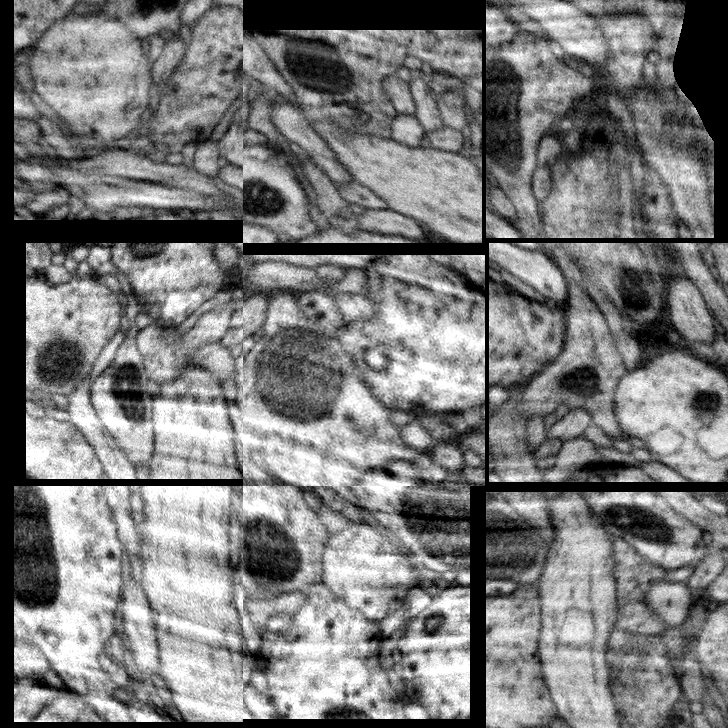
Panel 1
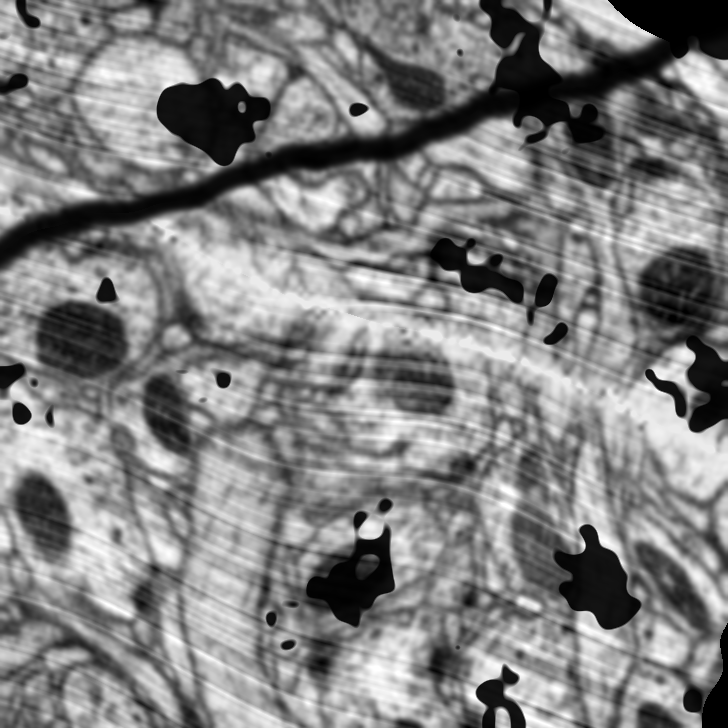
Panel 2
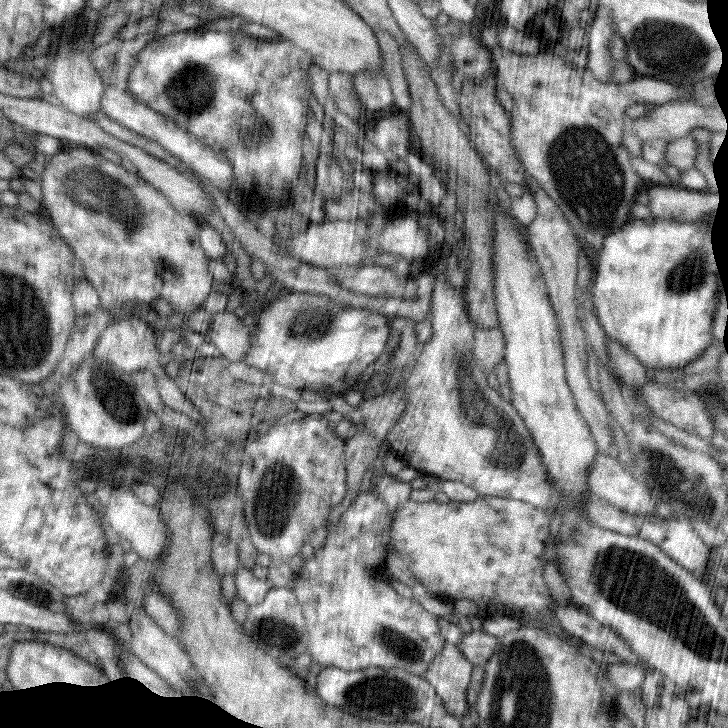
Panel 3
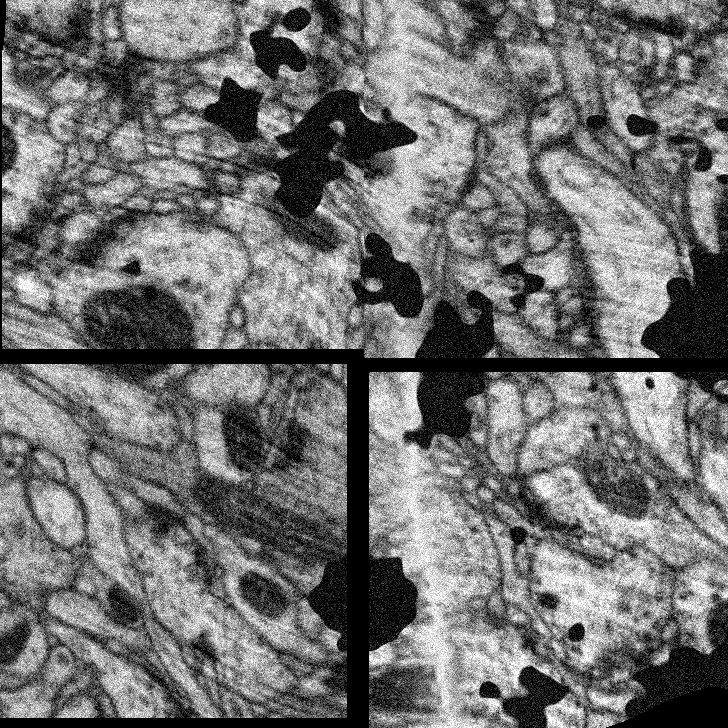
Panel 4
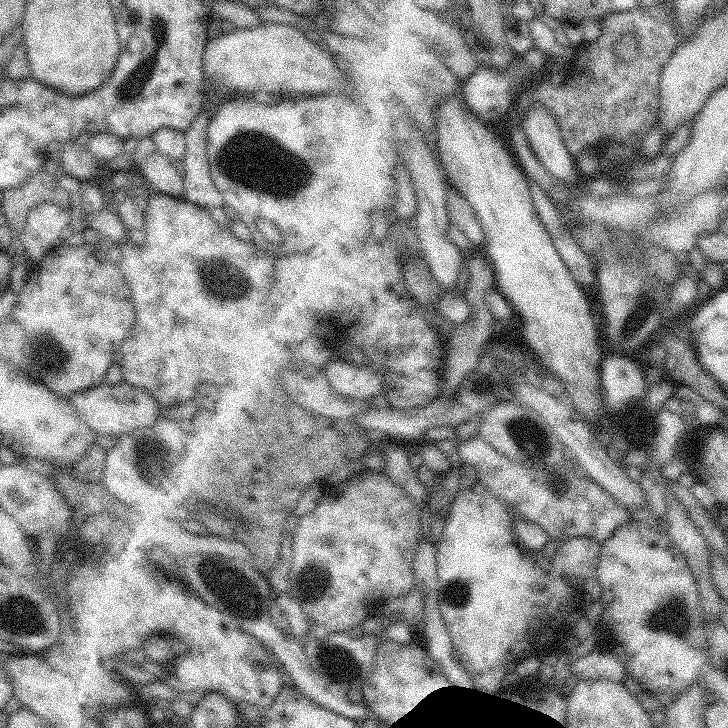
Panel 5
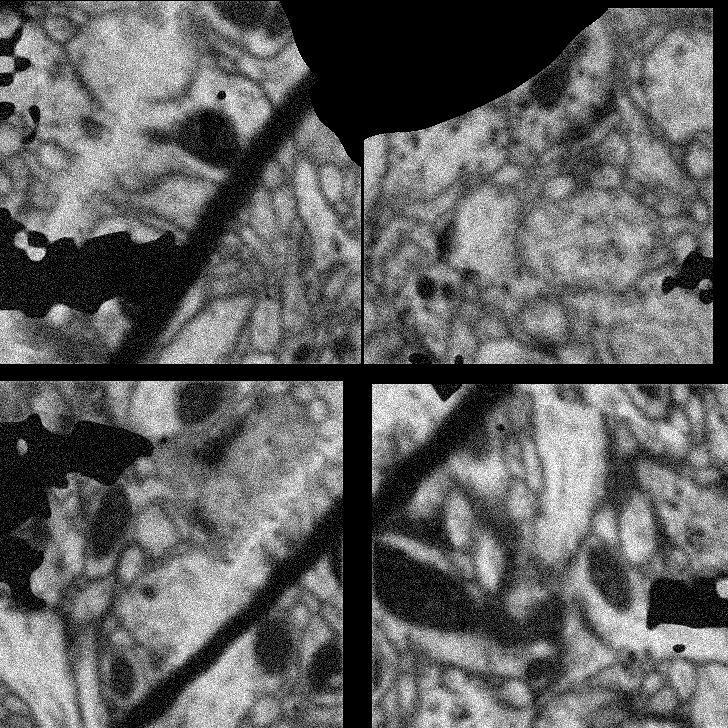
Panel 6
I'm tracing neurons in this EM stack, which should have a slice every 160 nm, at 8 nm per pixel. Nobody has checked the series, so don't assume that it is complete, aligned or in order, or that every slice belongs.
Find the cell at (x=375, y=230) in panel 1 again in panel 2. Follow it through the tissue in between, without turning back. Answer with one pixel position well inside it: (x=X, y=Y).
(x=452, y=184)

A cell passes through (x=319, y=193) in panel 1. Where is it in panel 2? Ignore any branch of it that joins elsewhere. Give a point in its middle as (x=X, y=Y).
(x=404, y=200)

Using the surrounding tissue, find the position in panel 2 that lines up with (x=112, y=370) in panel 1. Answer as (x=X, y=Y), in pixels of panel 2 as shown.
(x=138, y=369)

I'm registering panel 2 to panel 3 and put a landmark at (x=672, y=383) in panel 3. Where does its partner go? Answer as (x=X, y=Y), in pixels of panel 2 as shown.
(x=702, y=506)

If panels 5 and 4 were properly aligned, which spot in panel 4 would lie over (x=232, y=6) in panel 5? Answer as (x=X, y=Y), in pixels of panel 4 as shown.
(x=366, y=17)

